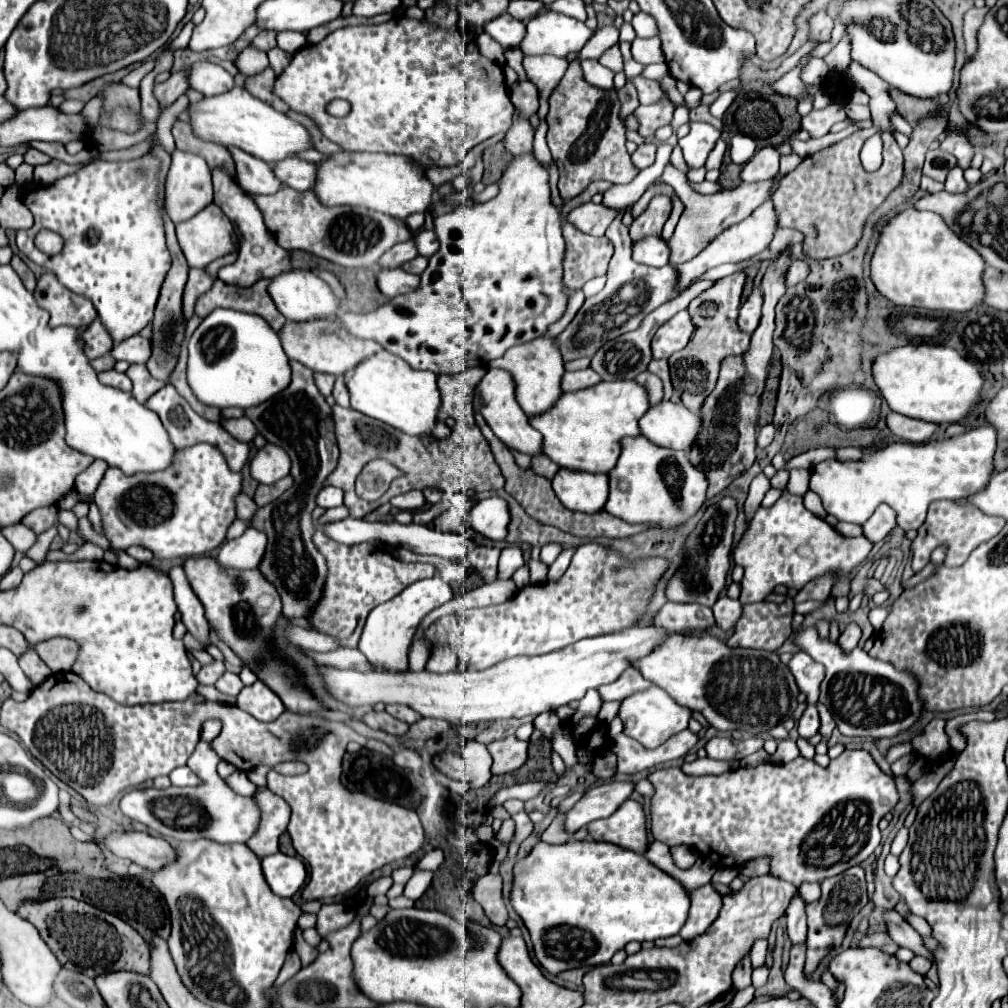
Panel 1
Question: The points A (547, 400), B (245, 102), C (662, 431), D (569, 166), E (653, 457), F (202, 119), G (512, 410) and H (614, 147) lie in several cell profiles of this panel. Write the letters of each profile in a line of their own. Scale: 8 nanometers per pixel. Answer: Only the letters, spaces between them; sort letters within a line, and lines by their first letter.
A
B F
C
D H
E
G

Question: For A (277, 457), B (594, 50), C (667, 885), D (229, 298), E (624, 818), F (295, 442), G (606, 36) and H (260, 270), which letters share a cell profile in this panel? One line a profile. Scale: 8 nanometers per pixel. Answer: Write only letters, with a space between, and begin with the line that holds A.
A
B G
C
D
E
F
H

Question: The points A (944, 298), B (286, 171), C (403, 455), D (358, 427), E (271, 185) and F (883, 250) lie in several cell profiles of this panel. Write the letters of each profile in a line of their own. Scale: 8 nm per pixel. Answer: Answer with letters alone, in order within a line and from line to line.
A F
B
C D
E

